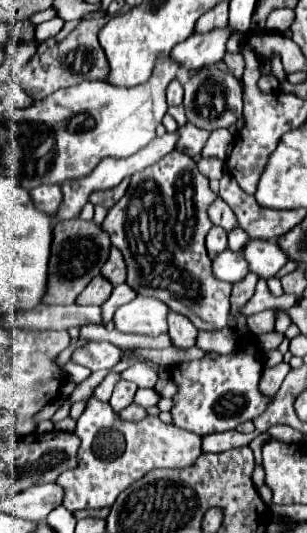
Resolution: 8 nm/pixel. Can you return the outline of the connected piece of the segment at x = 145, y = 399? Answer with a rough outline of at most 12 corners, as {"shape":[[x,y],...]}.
{"shape":[[137,390],[135,402],[141,406],[157,404],[155,390]]}

